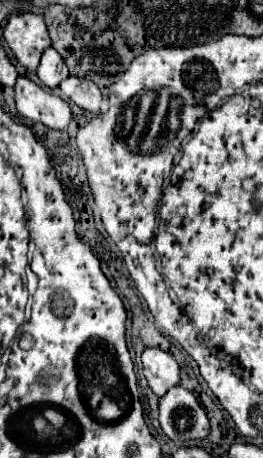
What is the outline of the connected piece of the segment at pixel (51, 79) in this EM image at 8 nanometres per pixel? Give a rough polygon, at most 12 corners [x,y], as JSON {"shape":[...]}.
{"shape":[[54,47],[42,53],[38,79],[56,89],[68,67]]}

